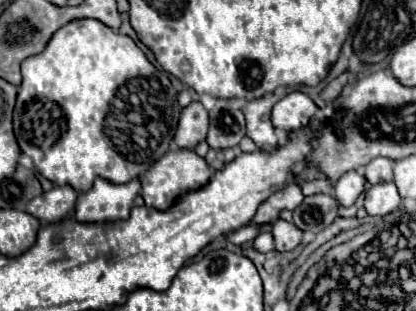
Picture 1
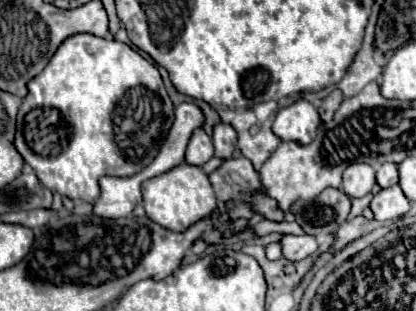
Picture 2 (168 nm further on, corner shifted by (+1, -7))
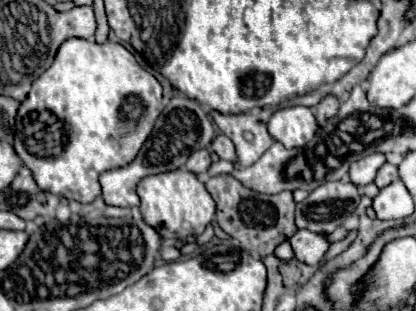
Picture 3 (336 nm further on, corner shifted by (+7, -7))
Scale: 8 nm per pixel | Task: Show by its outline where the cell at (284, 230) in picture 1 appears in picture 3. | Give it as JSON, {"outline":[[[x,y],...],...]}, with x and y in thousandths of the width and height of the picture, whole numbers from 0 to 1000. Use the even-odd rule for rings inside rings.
{"outline":[[[716,740],[697,765],[697,791],[707,804],[712,836],[721,836],[731,849],[764,849],[769,830],[784,817],[793,785],[784,778],[784,765],[774,752],[740,746],[740,740]]]}

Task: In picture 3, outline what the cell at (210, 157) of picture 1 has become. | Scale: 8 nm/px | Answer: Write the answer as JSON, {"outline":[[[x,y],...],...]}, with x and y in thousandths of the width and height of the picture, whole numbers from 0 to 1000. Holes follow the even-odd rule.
{"outline":[[[529,559],[505,572],[495,585],[495,611],[519,650],[519,707],[534,727],[534,740],[563,772],[572,772],[577,791],[615,830],[649,823],[673,778],[692,772],[712,746],[702,617],[673,617],[663,630],[625,624],[591,605],[558,559]]]}

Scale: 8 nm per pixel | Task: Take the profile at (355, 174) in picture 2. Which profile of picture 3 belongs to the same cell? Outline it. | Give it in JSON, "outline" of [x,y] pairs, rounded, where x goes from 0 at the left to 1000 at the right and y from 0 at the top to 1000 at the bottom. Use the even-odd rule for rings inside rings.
{"outline":[[[894,495],[894,502],[880,502],[880,508],[861,514],[861,521],[846,521],[841,547],[837,547],[841,553],[841,585],[856,592],[861,605],[875,605],[875,598],[894,592],[899,572],[904,572],[909,540],[923,521],[928,521],[923,495]]]}

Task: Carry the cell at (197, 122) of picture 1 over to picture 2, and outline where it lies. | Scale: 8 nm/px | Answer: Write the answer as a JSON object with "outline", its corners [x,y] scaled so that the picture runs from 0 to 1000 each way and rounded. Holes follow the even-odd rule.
{"outline":[[[476,412],[466,424],[466,437],[457,444],[457,463],[452,463],[452,482],[447,482],[447,521],[462,527],[462,534],[486,534],[510,502],[514,502],[510,444],[486,412]]]}

